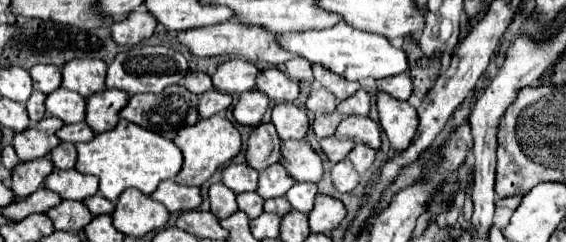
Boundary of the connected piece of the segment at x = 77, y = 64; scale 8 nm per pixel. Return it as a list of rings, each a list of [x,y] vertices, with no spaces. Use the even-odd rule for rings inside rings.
[[[70,60],[62,68],[62,86],[90,98],[106,88],[106,68],[104,60]]]

